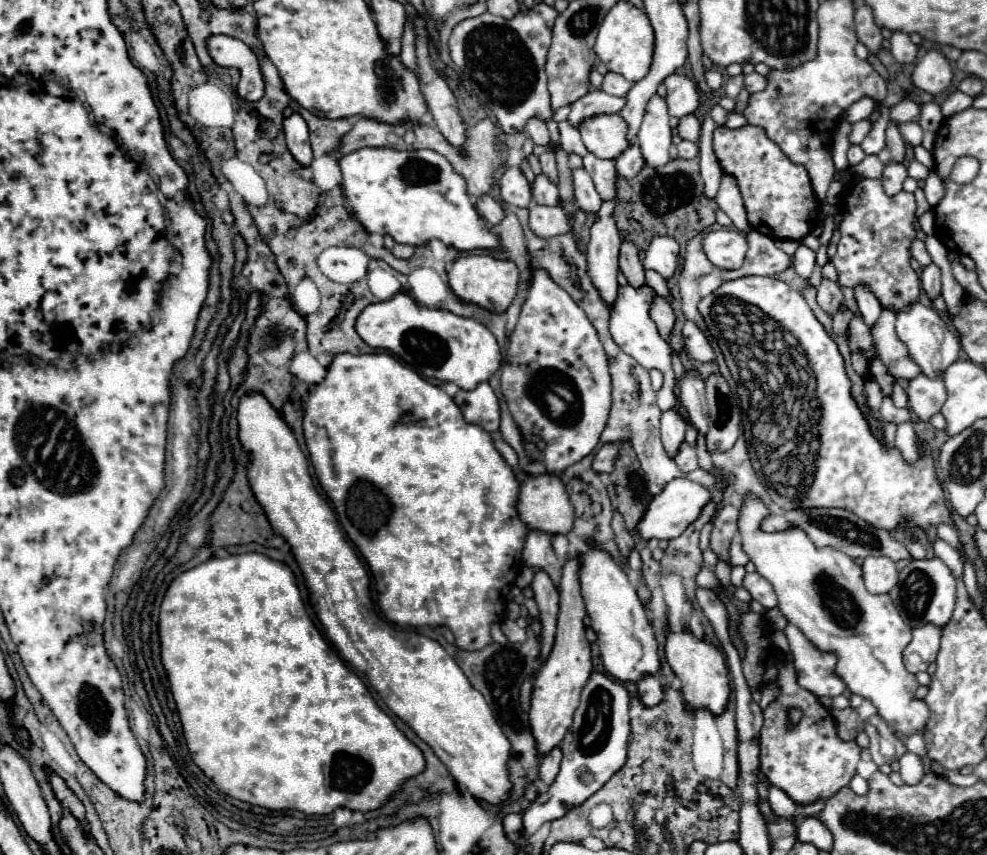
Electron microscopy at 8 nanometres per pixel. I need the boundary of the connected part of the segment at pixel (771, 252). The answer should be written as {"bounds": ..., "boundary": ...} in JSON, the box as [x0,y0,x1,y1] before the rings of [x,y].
{"bounds":[723,230,791,280],"boundary":[[[751,230],[747,234],[747,242],[749,242],[749,252],[745,256],[743,268],[725,272],[723,276],[725,280],[735,280],[741,276],[751,276],[751,274],[777,276],[791,264],[791,258],[783,250],[779,250],[775,240],[771,240],[769,236],[763,236],[761,232]]]}

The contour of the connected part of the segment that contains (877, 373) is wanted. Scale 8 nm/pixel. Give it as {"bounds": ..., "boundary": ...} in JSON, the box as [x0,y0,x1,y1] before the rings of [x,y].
{"bounds":[869,350,895,396],"boundary":[[[875,350],[875,356],[869,360],[869,372],[871,372],[871,378],[879,384],[883,396],[891,396],[893,394],[893,384],[895,384],[895,378],[887,372],[887,368],[883,366],[883,362],[879,360],[877,356],[877,350]]]}

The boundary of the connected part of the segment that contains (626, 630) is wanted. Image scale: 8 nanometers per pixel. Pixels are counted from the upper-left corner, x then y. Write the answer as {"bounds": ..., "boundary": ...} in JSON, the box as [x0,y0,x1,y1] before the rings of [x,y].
{"bounds":[581,548,661,682],"boundary":[[[599,548],[583,552],[581,560],[581,592],[585,598],[587,614],[591,618],[591,628],[597,634],[597,644],[607,674],[621,682],[639,682],[647,674],[657,674],[661,670],[657,640],[653,636],[651,622],[647,620],[647,612],[629,578],[619,568],[619,564],[615,564],[613,558]]]}

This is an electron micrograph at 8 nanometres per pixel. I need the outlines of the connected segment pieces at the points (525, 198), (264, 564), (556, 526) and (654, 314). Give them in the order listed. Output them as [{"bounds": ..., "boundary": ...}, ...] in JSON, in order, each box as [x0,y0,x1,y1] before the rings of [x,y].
[{"bounds":[497,166,531,208],"boundary":[[[509,166],[503,172],[503,176],[497,180],[497,184],[499,184],[499,192],[501,192],[503,202],[513,204],[513,206],[521,206],[521,208],[525,208],[529,204],[531,186],[517,166]]]},{"bounds":[159,554,423,814],"boundary":[[[228,554],[225,557],[212,557],[211,560],[179,574],[165,592],[161,612],[159,612],[159,636],[161,636],[161,660],[167,670],[167,678],[171,684],[171,692],[179,710],[179,718],[183,724],[183,734],[187,748],[193,756],[193,762],[211,778],[217,788],[233,798],[249,802],[253,806],[263,806],[267,810],[299,810],[303,814],[331,814],[335,808],[343,806],[349,810],[369,812],[381,808],[387,800],[391,800],[403,784],[423,772],[423,754],[415,748],[413,742],[403,736],[403,732],[395,726],[389,714],[385,714],[377,702],[373,700],[369,688],[361,682],[361,678],[351,672],[337,650],[325,640],[321,630],[311,620],[297,578],[291,568],[283,562],[271,560],[263,554]]]},{"bounds":[517,474,575,534],"boundary":[[[543,474],[543,476],[527,476],[521,484],[519,492],[519,502],[517,502],[519,518],[529,526],[529,528],[539,528],[549,534],[569,534],[573,530],[573,520],[575,520],[575,508],[565,492],[563,482],[553,476],[553,474]]]},{"bounds":[651,296,675,340],"boundary":[[[655,296],[655,304],[651,306],[651,318],[659,328],[659,334],[669,340],[671,338],[671,330],[675,326],[675,312],[673,308],[659,296]]]}]

